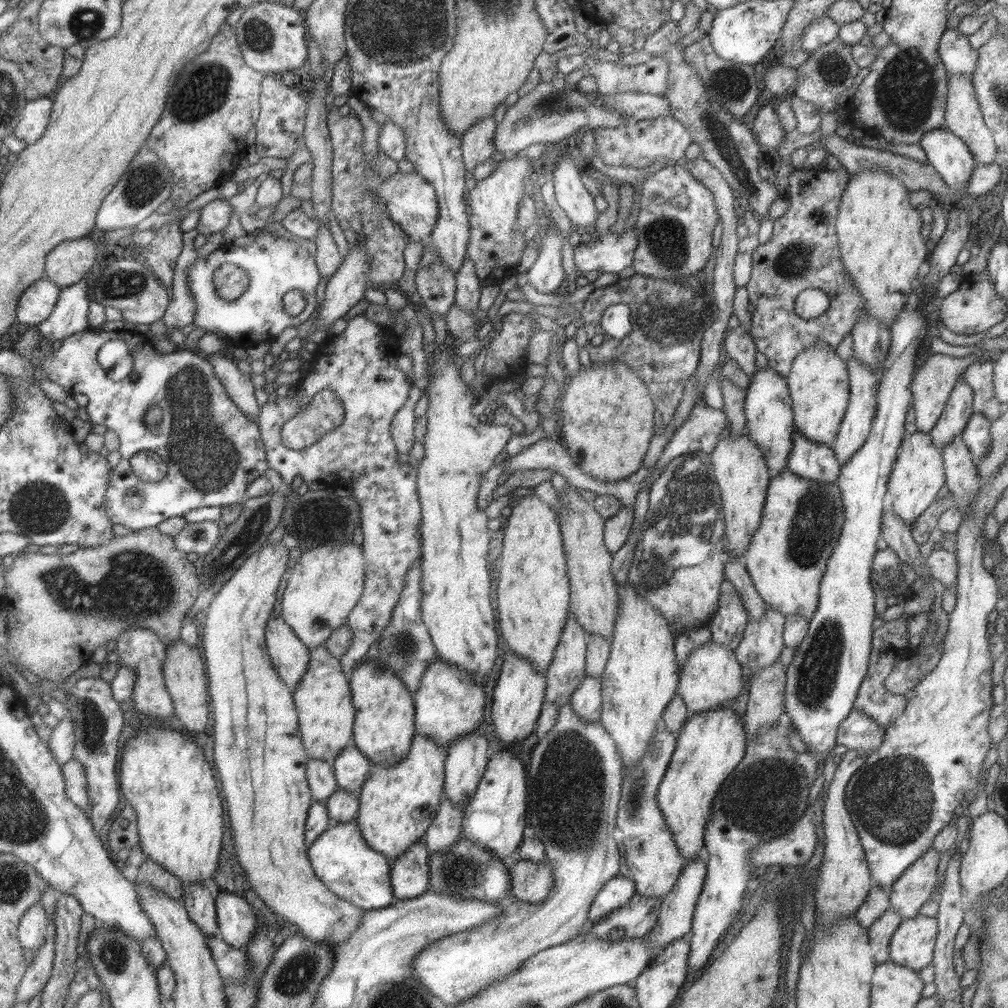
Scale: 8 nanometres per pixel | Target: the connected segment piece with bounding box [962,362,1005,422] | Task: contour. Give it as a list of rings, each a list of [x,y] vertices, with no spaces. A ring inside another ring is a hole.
[[[974,362],[962,374],[974,389],[974,412],[982,413],[990,422],[994,422],[1005,409],[996,396],[993,369],[992,362]]]

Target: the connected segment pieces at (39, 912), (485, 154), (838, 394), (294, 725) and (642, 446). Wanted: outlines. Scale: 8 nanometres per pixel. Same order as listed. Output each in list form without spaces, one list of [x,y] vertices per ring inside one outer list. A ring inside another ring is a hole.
[[[42,901],[30,906],[20,917],[18,938],[23,948],[36,952],[48,936],[48,919]]]
[[[486,116],[478,122],[474,122],[463,133],[461,148],[463,161],[469,171],[474,171],[477,164],[488,160],[494,149],[494,130],[498,126],[493,116]]]
[[[818,341],[806,345],[794,358],[787,385],[793,400],[796,430],[811,441],[834,445],[849,405],[849,372],[846,362],[828,343]]]
[[[279,542],[270,543],[264,549],[260,549],[253,556],[250,556],[237,572],[230,577],[230,580],[224,584],[224,587],[218,592],[216,598],[212,600],[206,611],[206,621],[202,624],[204,635],[202,640],[204,647],[205,671],[209,680],[208,688],[211,699],[211,709],[214,710],[214,764],[216,764],[216,770],[220,773],[220,782],[222,782],[222,792],[224,792],[224,798],[228,803],[228,812],[231,818],[231,826],[234,834],[234,847],[236,850],[236,856],[240,860],[240,864],[244,866],[244,870],[248,876],[248,880],[252,882],[250,886],[256,890],[256,894],[260,898],[266,900],[268,908],[283,918],[284,921],[291,922],[296,925],[303,935],[306,935],[309,939],[312,939],[315,943],[329,944],[333,950],[338,948],[339,944],[346,941],[347,938],[358,928],[361,921],[363,912],[365,909],[358,908],[345,900],[342,900],[335,896],[333,892],[328,890],[328,887],[315,875],[312,868],[310,859],[307,855],[308,847],[310,846],[305,840],[305,824],[307,821],[307,814],[310,805],[314,802],[311,797],[311,790],[307,781],[306,767],[309,759],[305,746],[303,745],[302,737],[299,731],[299,714],[294,703],[294,696],[292,689],[282,680],[282,677],[276,672],[274,665],[272,664],[270,655],[267,651],[266,644],[266,628],[268,626],[268,620],[270,620],[272,614],[272,607],[276,602],[276,595],[278,594],[278,587],[287,568],[292,565],[294,558],[288,560],[288,548],[284,547]]]
[[[620,363],[590,365],[589,368],[580,367],[579,371],[574,376],[568,378],[570,379],[568,382],[569,385],[568,388],[566,388],[564,397],[560,403],[562,423],[559,425],[559,430],[562,433],[562,439],[567,451],[573,456],[572,460],[583,471],[599,478],[602,482],[612,482],[626,478],[630,473],[633,473],[636,469],[642,467],[642,461],[644,456],[646,456],[648,446],[650,446],[650,440],[652,440],[652,436],[656,433],[654,422],[655,406],[646,383],[637,375],[637,372],[634,372],[628,365]]]

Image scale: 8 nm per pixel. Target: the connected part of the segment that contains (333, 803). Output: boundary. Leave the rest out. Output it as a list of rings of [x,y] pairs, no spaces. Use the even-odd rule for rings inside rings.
[[[417,733],[401,759],[371,763],[369,777],[358,797],[353,792],[336,789],[326,800],[327,811],[332,820],[357,819],[368,846],[390,858],[391,862],[412,844],[424,839],[444,794],[445,756],[445,750],[434,739]]]

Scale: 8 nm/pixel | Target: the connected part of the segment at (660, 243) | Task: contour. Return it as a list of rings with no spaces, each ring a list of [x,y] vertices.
[[[682,165],[647,175],[641,187],[639,210],[632,217],[639,232],[632,268],[639,275],[670,282],[698,274],[712,256],[712,232],[719,221],[710,189]]]

